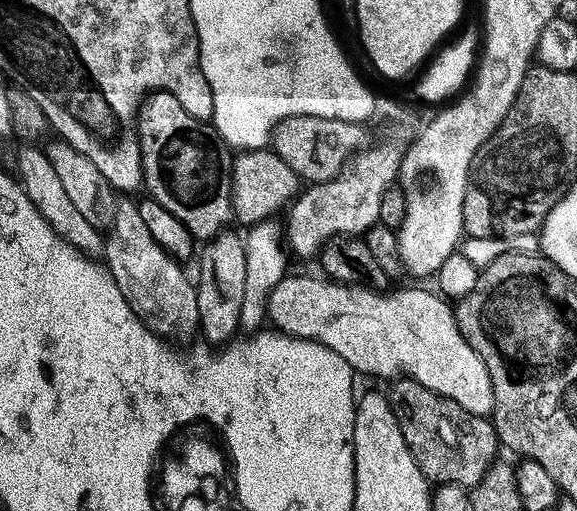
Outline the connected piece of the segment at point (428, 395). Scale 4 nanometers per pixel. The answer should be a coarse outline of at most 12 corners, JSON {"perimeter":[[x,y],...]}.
{"perimeter":[[401,376],[387,391],[429,482],[471,488],[497,461],[491,421]]}

